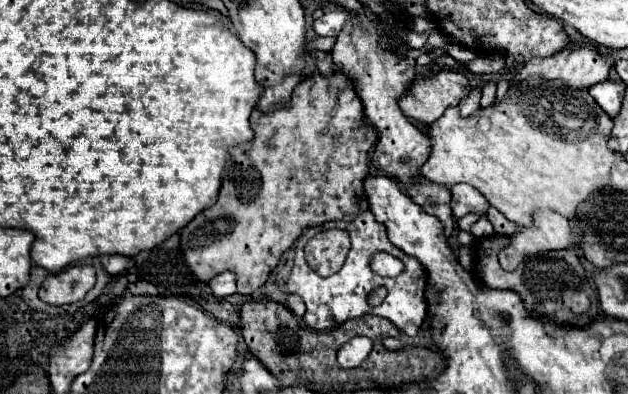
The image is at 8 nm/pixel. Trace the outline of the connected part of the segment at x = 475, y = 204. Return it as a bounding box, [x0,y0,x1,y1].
[451,185,489,219]

